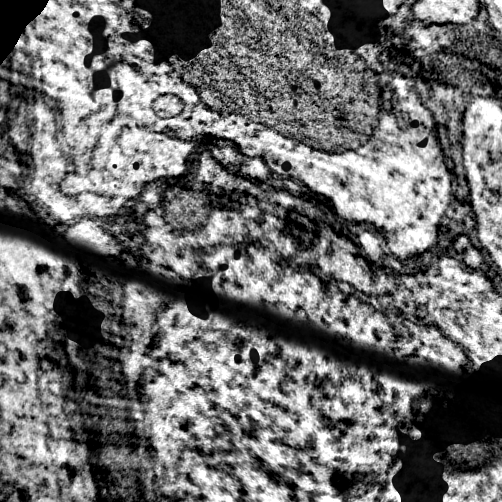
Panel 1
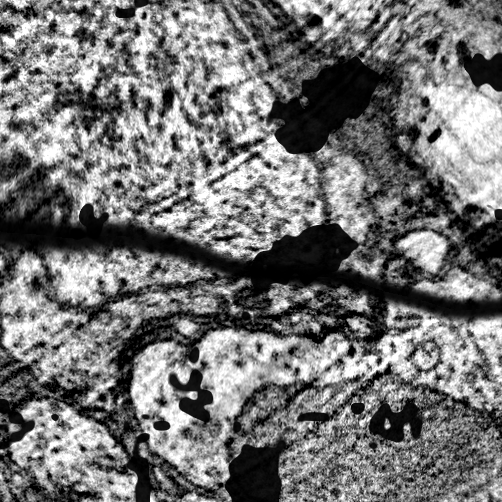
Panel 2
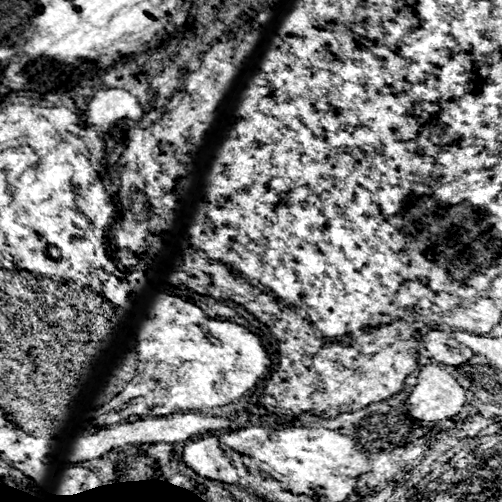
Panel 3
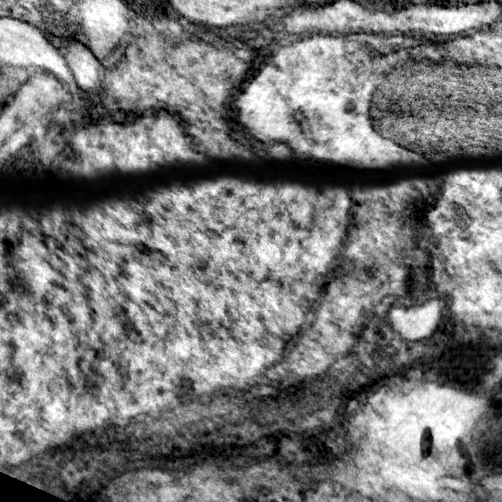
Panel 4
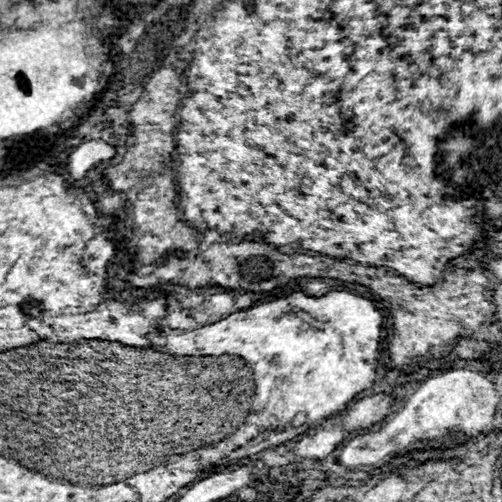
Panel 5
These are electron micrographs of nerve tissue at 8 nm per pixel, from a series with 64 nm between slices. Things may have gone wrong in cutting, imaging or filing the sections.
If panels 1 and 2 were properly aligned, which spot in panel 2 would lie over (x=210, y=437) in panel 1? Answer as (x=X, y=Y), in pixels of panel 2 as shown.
(x=204, y=79)

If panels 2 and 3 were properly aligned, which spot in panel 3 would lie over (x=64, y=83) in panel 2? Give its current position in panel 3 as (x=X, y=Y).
(x=468, y=130)

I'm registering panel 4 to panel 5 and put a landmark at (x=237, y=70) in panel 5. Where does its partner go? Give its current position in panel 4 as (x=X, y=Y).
(x=228, y=334)

